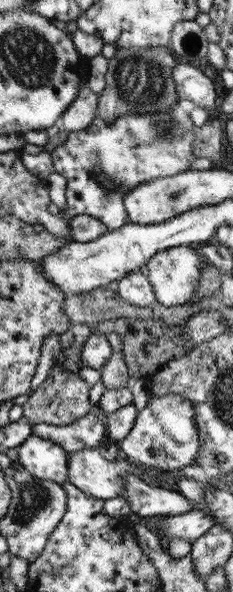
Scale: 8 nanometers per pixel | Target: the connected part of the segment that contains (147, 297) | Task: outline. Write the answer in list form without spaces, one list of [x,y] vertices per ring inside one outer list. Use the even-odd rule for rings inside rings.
[[[140,270],[129,272],[117,282],[117,294],[135,305],[140,313],[146,312],[151,303],[156,300],[153,286]]]

